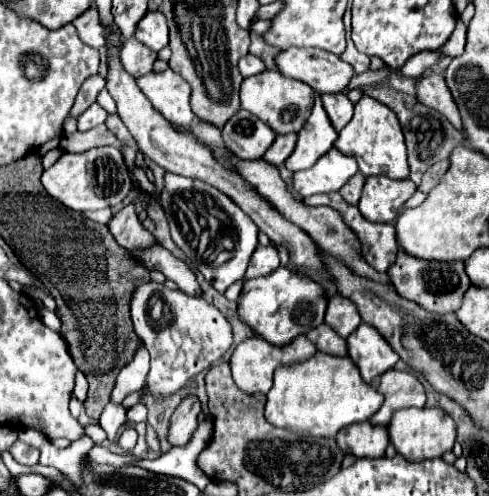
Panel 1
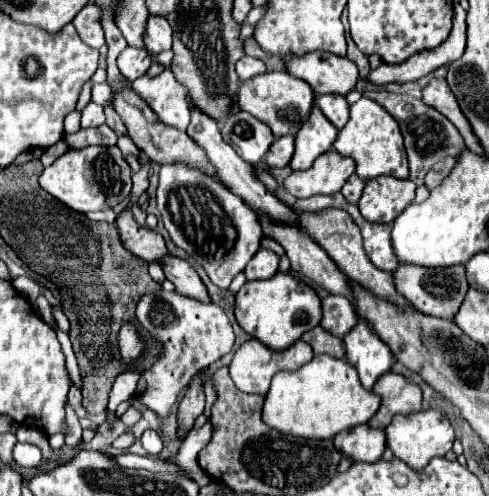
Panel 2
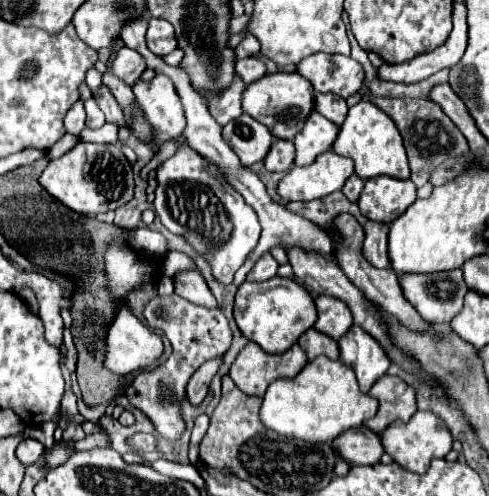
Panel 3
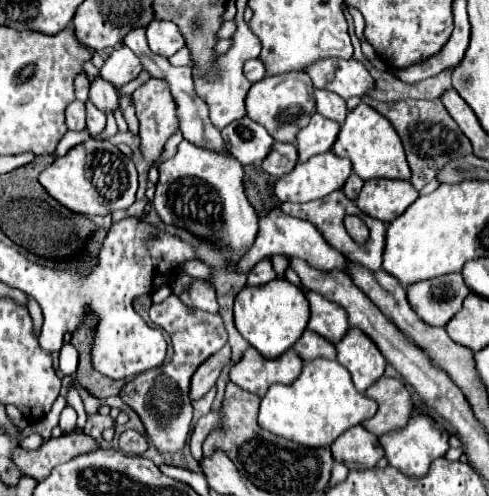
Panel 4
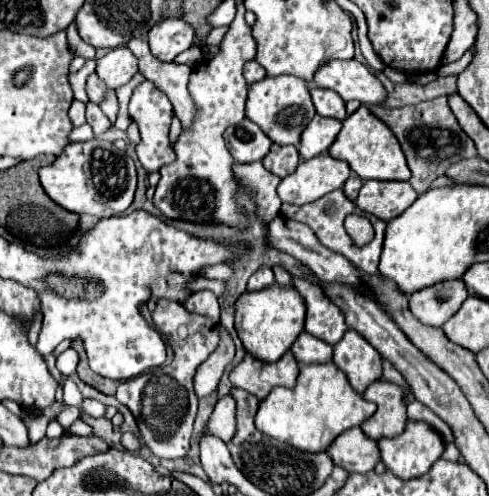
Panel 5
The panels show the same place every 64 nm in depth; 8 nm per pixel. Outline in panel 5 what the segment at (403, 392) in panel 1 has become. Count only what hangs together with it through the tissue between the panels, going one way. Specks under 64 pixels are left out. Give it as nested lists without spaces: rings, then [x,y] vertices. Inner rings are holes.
[[[388,380],[372,382],[364,398],[376,402],[378,410],[370,420],[364,420],[362,430],[372,440],[380,440],[384,436],[398,436],[406,428],[406,404],[404,404],[404,390]]]

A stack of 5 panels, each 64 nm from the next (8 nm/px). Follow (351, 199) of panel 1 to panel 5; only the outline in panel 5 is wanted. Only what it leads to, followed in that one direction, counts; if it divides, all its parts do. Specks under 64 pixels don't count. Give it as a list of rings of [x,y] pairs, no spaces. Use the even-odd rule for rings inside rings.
[[[352,174],[348,180],[346,180],[346,184],[344,184],[344,194],[354,202],[356,200],[356,196],[358,196],[358,190],[360,190],[360,186],[362,186],[362,180],[356,176],[356,174]]]

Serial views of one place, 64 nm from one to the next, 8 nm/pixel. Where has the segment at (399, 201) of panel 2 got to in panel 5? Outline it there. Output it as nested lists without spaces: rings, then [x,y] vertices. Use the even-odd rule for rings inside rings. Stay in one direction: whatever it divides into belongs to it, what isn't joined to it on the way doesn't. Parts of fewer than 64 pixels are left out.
[[[366,180],[360,188],[356,206],[362,212],[374,214],[376,218],[388,222],[400,216],[418,194],[410,186],[410,182],[382,182],[382,180]]]

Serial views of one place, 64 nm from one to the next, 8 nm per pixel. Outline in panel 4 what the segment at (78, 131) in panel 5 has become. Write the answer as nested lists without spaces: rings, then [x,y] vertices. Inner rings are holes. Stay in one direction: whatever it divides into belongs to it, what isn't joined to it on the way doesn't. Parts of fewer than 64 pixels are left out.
[[[82,130],[82,132],[66,132],[64,138],[58,142],[54,156],[64,156],[70,148],[74,148],[74,146],[80,144],[80,142],[86,142],[88,138],[90,138],[88,130]]]

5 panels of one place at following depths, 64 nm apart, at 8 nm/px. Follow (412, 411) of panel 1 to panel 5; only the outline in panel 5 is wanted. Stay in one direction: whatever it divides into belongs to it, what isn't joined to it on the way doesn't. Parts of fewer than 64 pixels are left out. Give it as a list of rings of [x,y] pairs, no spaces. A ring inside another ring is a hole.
[[[408,420],[400,436],[378,440],[378,446],[386,468],[404,480],[426,474],[444,452],[440,432],[420,420]]]

